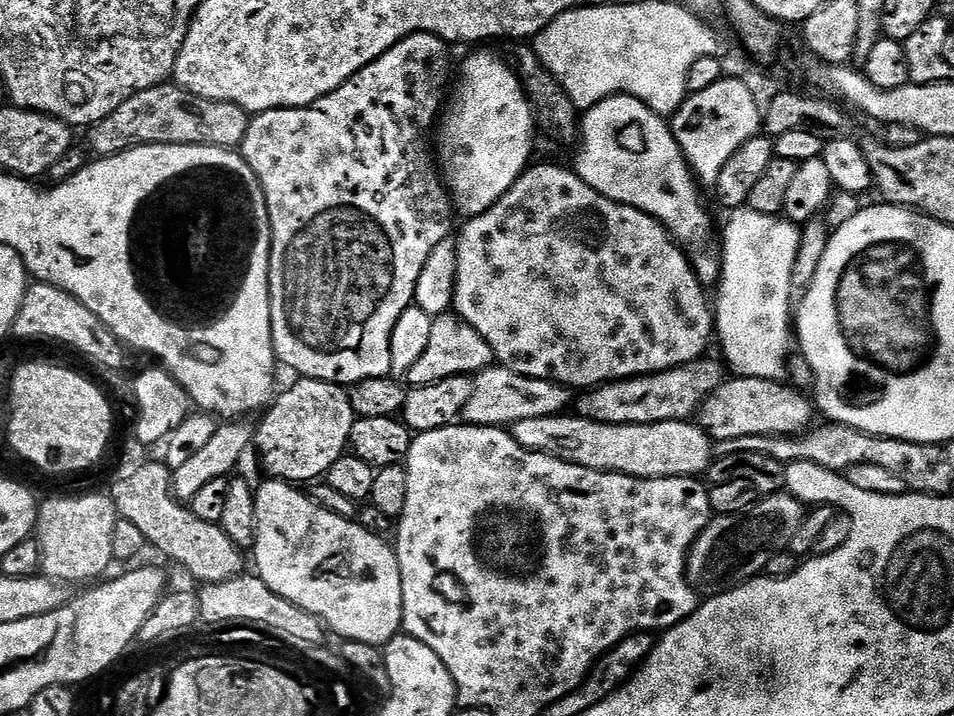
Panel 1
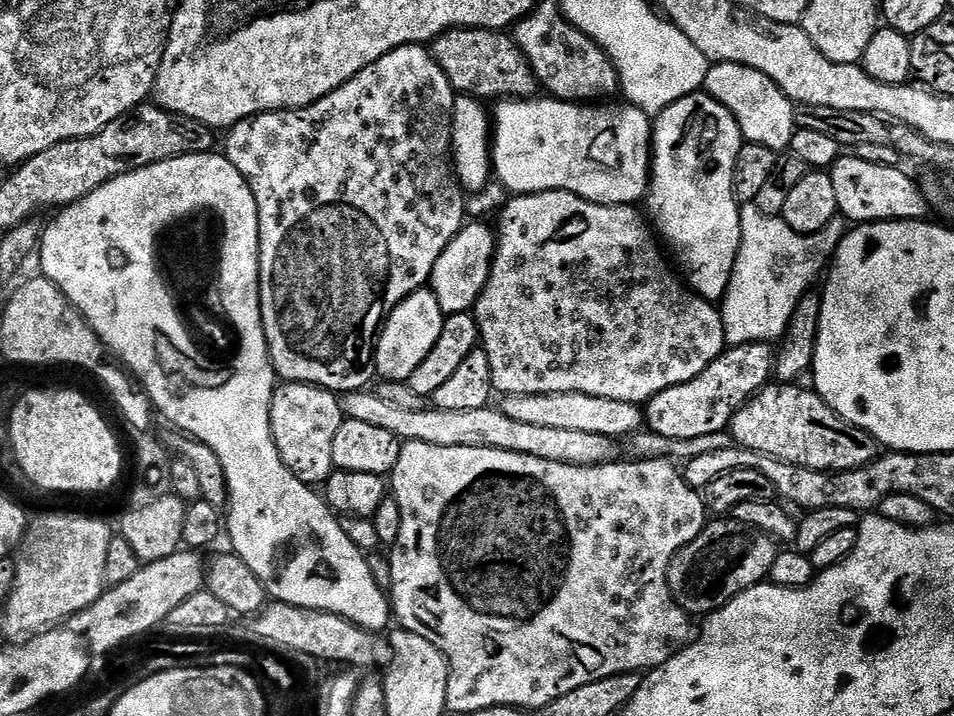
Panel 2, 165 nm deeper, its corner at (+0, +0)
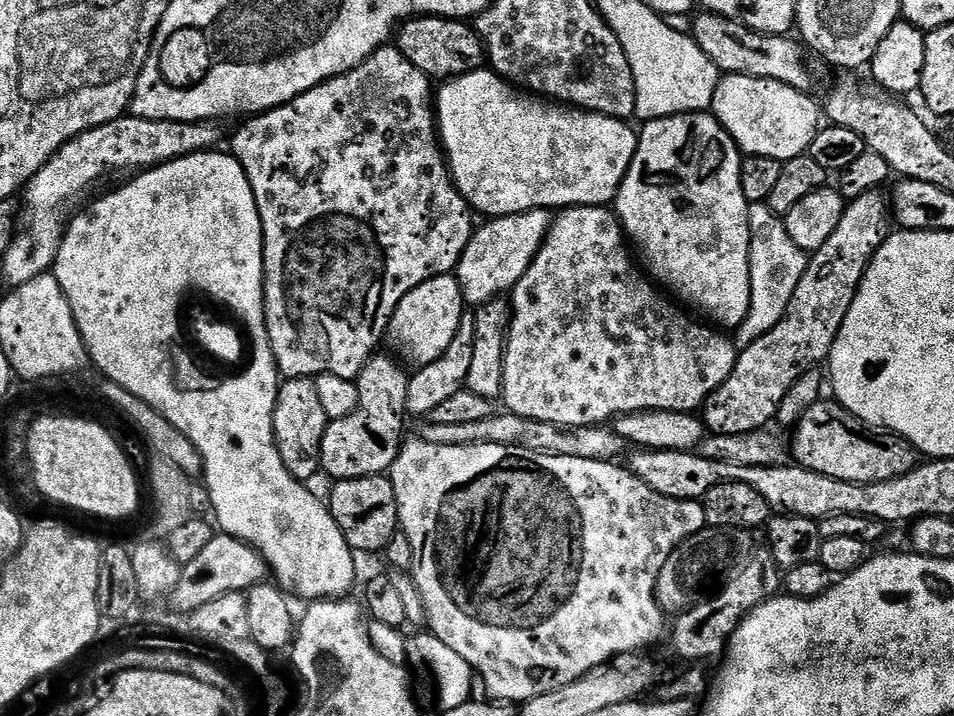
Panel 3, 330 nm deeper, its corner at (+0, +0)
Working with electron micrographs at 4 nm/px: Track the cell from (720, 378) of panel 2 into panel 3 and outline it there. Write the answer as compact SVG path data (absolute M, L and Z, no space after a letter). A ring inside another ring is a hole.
M880 190L862 194L845 207L842 222L838 222L838 230L834 230L834 234L826 238L826 242L818 251L811 253L808 268L802 274L790 298L784 317L766 334L762 334L762 338L743 345L742 351L736 357L736 365L730 378L726 378L726 382L722 382L718 390L709 394L702 409L702 419L705 429L711 435L746 434L750 430L768 428L775 421L776 411L786 390L790 390L790 386L796 384L800 373L815 369L819 360L820 363L827 361L838 330L854 302L856 291L860 289L868 263L889 235L888 220L890 224L890 204L885 193Z

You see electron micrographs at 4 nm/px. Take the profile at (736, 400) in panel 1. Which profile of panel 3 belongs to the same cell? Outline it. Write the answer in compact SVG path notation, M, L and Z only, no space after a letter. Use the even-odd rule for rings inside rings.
M821 399L810 410L802 414L799 422L791 429L790 456L799 467L809 468L811 472L826 474L826 478L838 478L852 484L872 484L874 481L888 481L908 473L918 463L918 453L911 443L897 436L896 433L881 432L866 428L863 421L845 410L839 401Z

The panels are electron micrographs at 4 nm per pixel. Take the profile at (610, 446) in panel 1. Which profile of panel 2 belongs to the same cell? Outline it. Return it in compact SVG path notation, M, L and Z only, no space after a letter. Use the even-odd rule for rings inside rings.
M361 390L347 393L343 397L342 407L347 419L367 422L370 426L379 426L381 430L390 430L390 434L397 436L401 442L430 442L430 446L493 448L550 462L582 466L610 464L617 459L617 441L611 436L585 434L579 430L554 430L547 426L526 426L526 422L506 418L506 414L496 406L482 410L442 410L429 406L424 410L413 411L378 398L374 390Z

